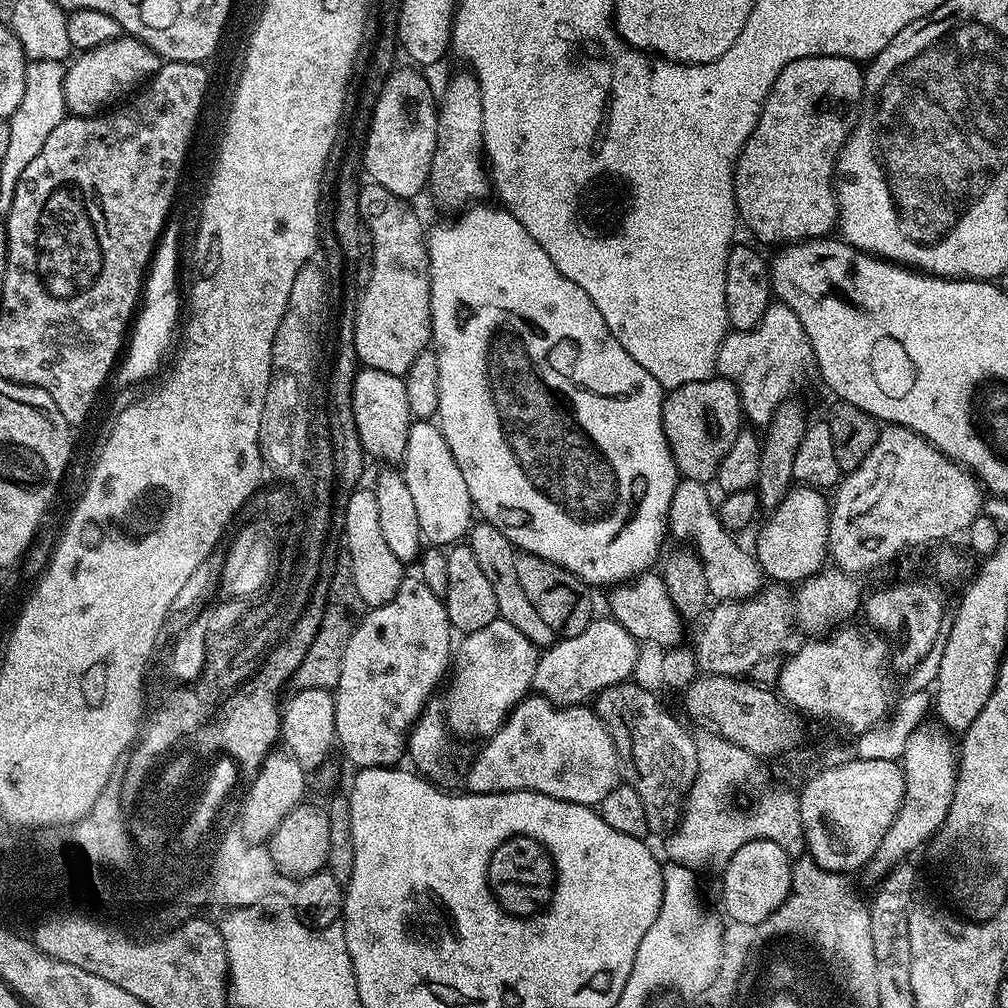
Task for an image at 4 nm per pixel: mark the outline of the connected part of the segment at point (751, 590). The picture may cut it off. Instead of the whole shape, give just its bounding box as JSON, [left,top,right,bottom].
[666,479,762,601]

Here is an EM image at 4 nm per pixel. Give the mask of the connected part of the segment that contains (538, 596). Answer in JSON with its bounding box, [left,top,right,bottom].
[515,552,594,637]

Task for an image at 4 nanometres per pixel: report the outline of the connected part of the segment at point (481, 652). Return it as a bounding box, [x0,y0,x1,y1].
[446,619,541,738]

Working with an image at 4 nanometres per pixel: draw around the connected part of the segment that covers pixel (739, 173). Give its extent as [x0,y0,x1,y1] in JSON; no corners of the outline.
[734,56,865,246]

